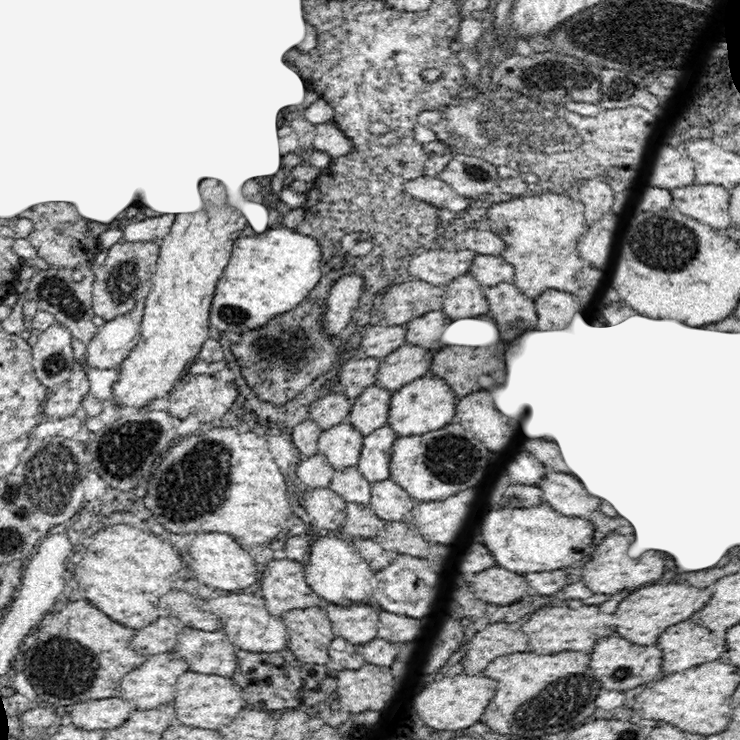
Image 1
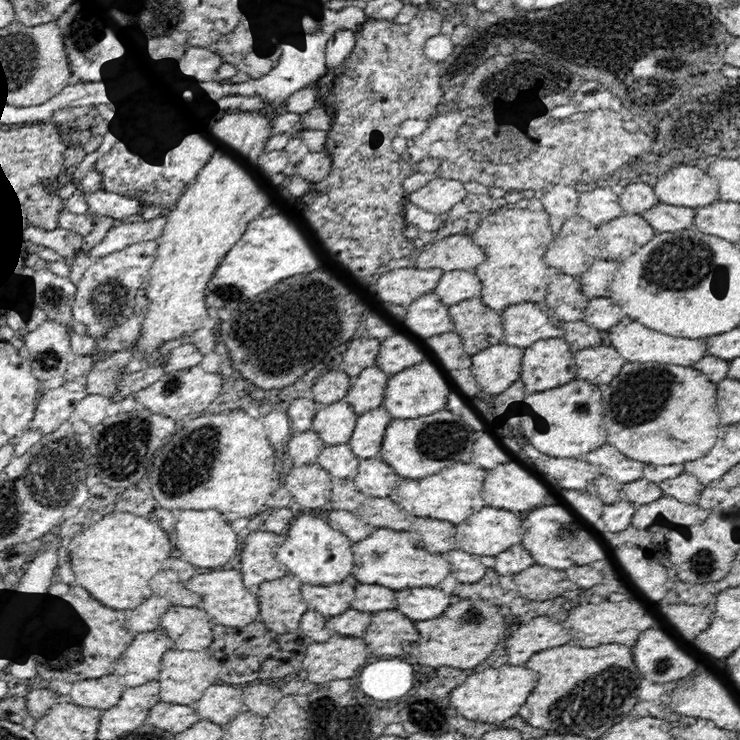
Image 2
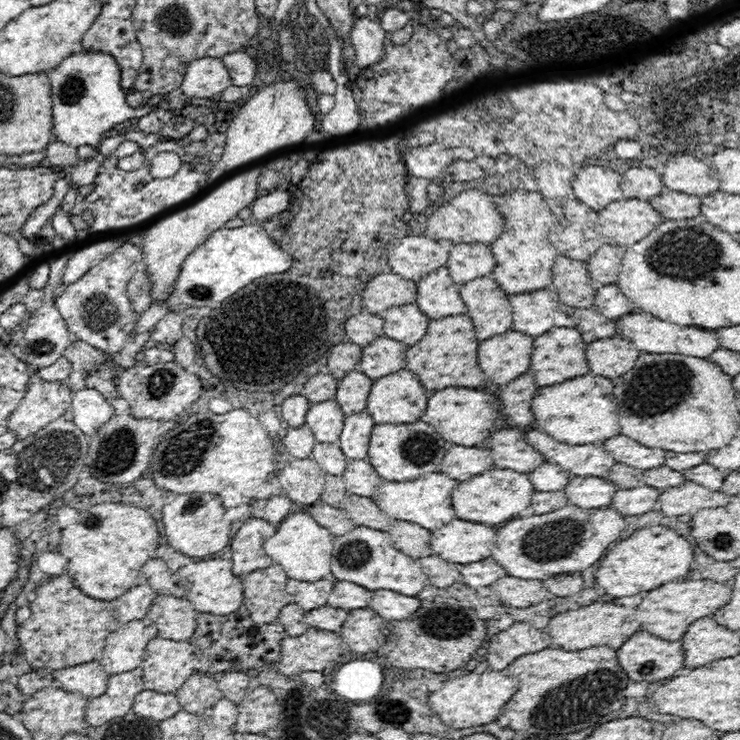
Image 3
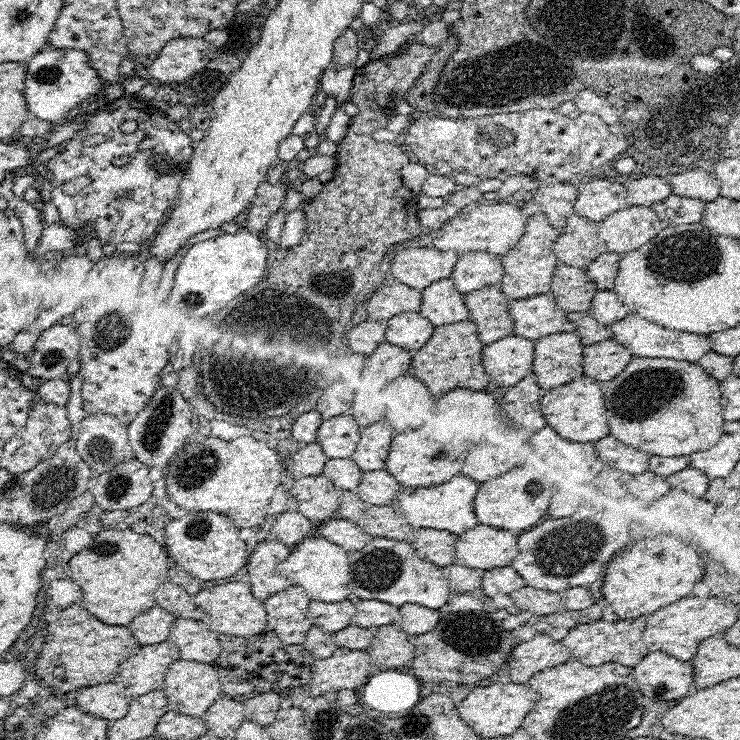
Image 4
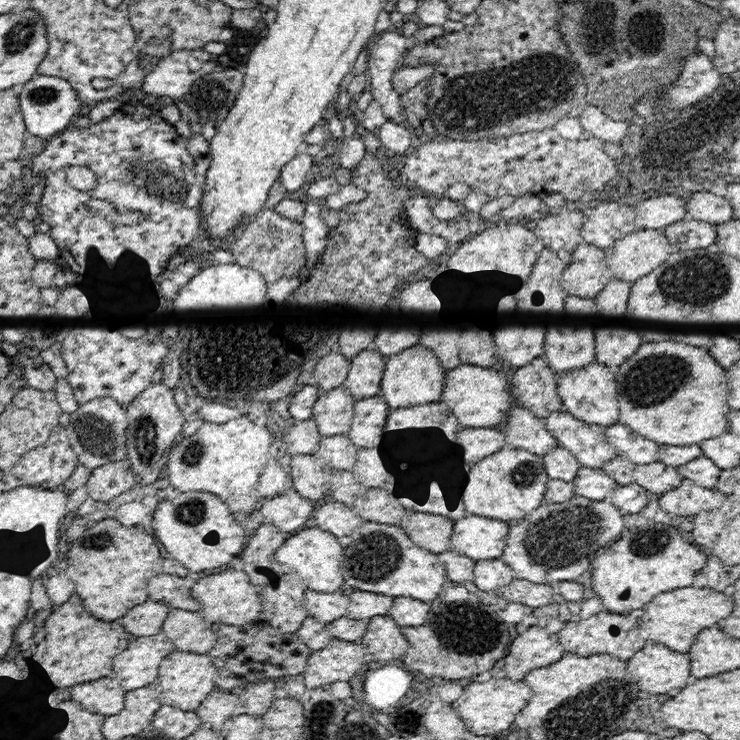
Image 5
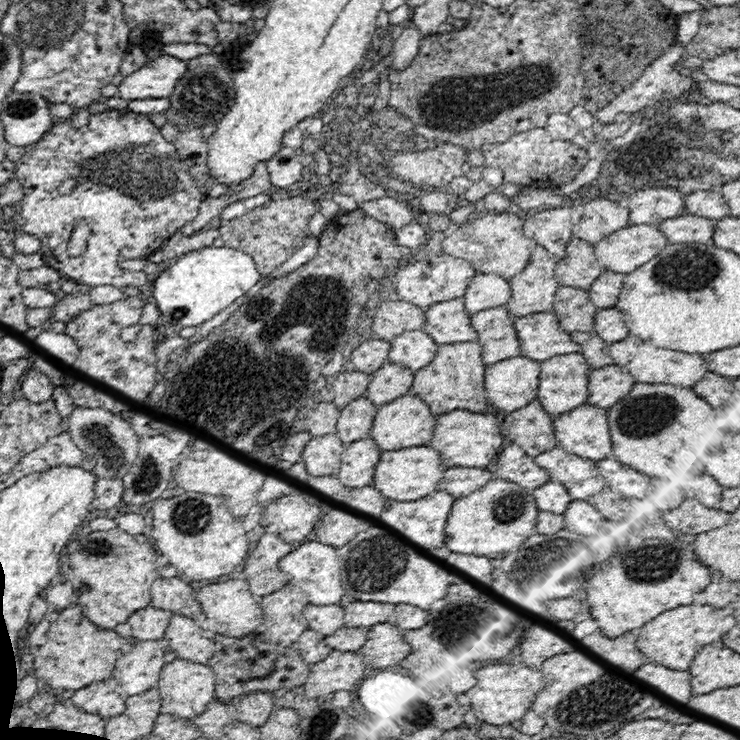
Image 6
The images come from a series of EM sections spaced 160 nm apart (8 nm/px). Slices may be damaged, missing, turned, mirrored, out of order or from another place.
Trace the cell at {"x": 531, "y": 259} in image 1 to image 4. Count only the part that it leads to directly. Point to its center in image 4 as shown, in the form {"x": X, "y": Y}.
{"x": 529, "y": 268}

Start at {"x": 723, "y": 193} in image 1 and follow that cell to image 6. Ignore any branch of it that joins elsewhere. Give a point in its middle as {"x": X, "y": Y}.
{"x": 739, "y": 236}

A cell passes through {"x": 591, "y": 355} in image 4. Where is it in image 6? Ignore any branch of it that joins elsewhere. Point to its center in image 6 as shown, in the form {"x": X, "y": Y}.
{"x": 607, "y": 386}

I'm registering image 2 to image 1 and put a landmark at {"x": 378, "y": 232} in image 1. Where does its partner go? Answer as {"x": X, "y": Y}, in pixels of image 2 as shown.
{"x": 348, "y": 253}

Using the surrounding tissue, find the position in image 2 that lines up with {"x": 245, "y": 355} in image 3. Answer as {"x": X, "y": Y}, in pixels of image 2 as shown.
{"x": 259, "y": 358}

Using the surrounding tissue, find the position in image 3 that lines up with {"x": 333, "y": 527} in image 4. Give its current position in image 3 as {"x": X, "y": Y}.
{"x": 319, "y": 511}

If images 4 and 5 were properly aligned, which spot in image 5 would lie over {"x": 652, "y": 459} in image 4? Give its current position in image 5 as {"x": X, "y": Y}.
{"x": 659, "y": 446}

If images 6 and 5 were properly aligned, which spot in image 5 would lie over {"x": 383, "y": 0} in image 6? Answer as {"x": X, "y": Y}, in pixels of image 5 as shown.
{"x": 390, "y": 0}

